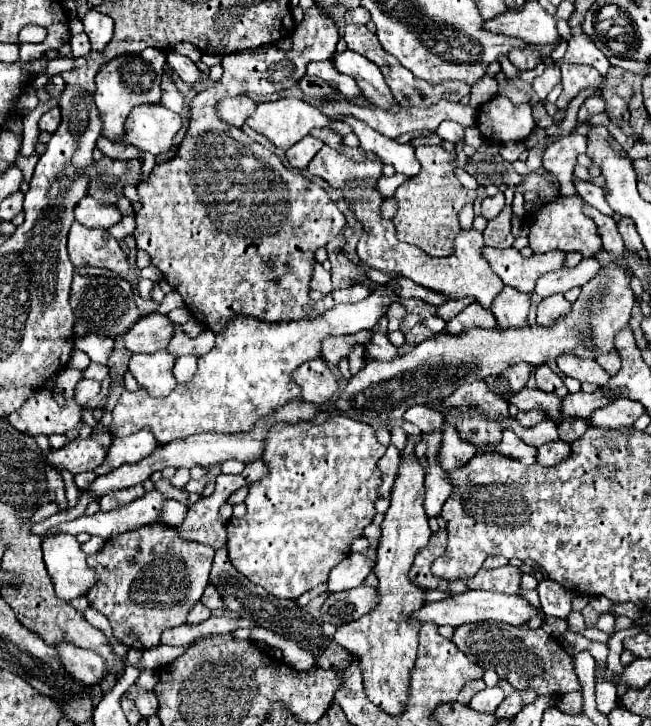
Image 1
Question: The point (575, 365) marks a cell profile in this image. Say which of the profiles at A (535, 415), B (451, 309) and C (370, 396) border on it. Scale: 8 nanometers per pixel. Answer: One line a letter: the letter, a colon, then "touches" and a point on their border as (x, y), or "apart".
A: apart
B: apart
C: touches (575, 355)

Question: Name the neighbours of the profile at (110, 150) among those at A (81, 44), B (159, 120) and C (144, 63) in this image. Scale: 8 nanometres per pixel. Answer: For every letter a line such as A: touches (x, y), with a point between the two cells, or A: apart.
A: apart
B: touches (136, 146)
C: touches (108, 139)

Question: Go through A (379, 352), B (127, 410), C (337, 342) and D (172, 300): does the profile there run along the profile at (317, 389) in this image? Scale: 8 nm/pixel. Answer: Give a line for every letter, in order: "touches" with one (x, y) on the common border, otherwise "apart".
A: apart
B: touches (296, 368)
C: touches (326, 362)
D: apart

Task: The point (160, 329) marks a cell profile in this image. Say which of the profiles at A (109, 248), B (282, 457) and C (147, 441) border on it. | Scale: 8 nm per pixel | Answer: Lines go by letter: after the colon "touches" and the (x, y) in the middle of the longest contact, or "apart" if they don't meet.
A: apart
B: apart
C: apart

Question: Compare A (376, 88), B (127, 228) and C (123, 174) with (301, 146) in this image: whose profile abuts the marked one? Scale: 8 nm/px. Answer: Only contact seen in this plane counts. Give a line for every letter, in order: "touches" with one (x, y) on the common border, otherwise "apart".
A: apart
B: apart
C: apart

